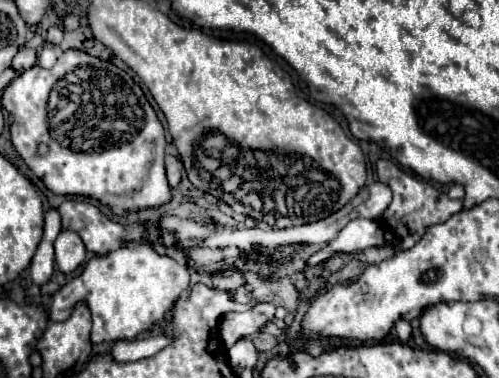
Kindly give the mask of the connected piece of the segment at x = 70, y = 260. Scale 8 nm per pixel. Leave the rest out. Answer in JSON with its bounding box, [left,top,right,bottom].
[55,231,85,273]

